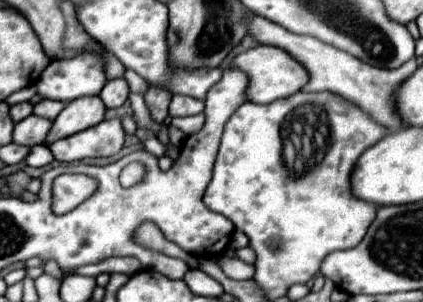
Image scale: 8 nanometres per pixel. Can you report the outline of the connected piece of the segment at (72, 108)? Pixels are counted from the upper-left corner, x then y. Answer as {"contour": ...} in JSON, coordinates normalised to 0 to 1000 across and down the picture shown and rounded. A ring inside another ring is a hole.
{"contour":[[[196,318],[187,331],[163,338],[149,358],[149,371],[130,391],[106,477],[121,477],[125,464],[182,444],[191,430],[206,430],[206,424],[234,411],[248,391],[248,371],[253,371],[253,358],[234,318]]]}

